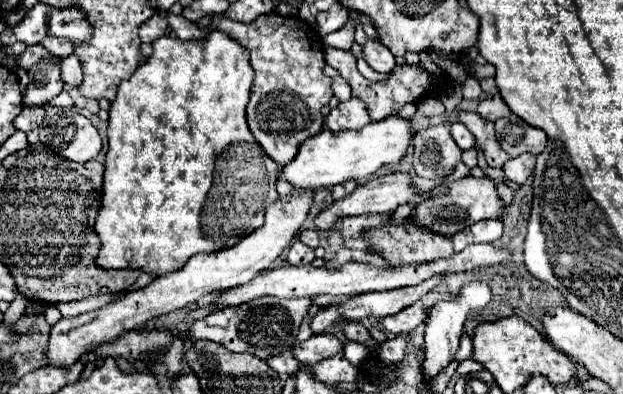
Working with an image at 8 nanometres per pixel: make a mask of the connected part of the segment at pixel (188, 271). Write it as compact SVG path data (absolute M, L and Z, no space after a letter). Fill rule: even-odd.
M292 189L288 197L280 197L274 205L268 207L264 225L252 231L250 235L246 235L238 245L220 249L214 253L198 253L192 259L188 259L186 267L182 267L180 271L160 275L150 285L138 291L130 291L120 301L114 301L92 313L84 313L72 319L60 319L52 327L48 337L48 347L46 347L48 365L70 367L82 355L90 353L92 349L104 343L112 343L112 339L118 339L124 331L136 329L154 317L160 317L180 307L186 307L190 303L196 303L200 297L208 293L226 291L226 289L248 283L252 277L256 277L264 269L270 269L272 263L282 255L282 251L290 247L292 239L300 233L300 227L308 215L310 205L312 205L312 191Z

